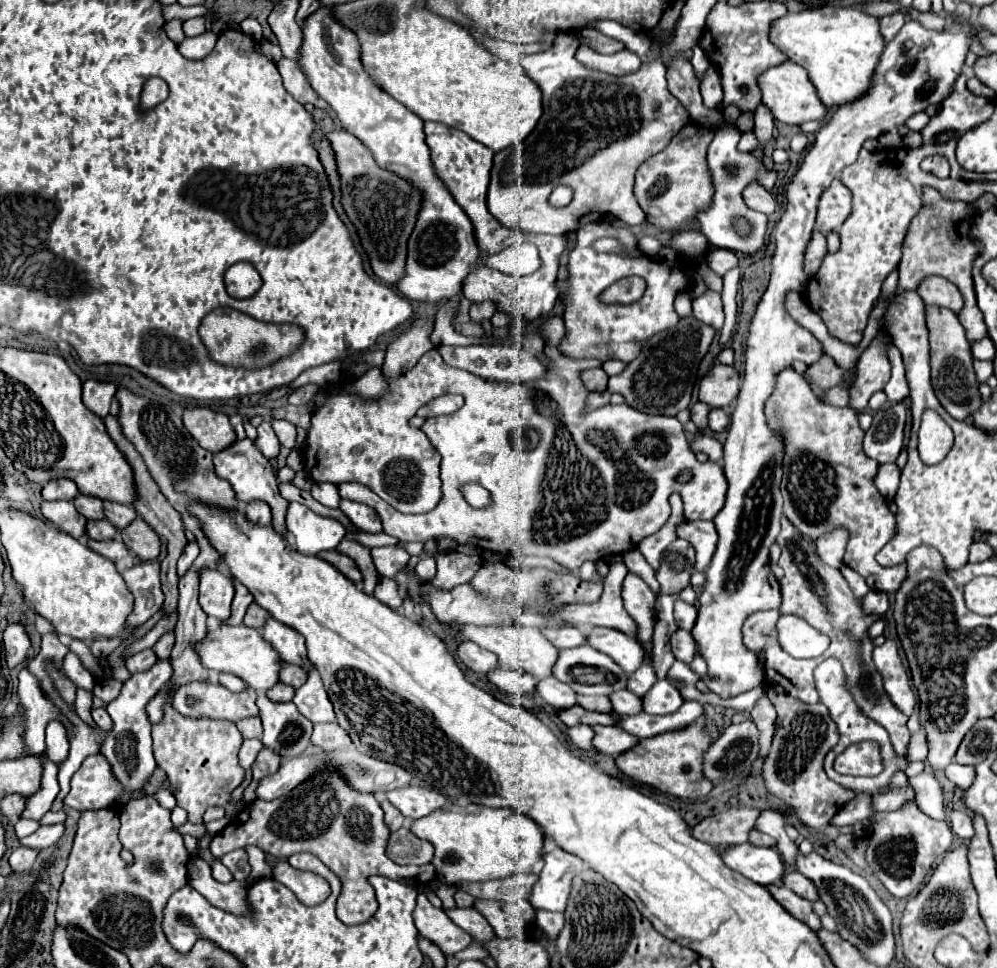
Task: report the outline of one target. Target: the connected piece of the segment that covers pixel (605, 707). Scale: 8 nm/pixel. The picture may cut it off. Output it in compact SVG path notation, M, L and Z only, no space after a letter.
M577 695L577 705L581 705L587 711L597 711L597 713L611 711L611 703L609 703L607 697L585 697L585 695Z

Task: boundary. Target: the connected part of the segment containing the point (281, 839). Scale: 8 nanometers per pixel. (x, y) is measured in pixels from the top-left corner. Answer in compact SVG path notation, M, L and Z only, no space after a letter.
M317 775L309 783L293 789L289 795L273 801L255 799L249 803L247 821L245 809L211 841L211 853L221 859L229 851L255 845L273 857L287 859L295 853L313 853L339 879L341 895L337 899L337 917L345 925L359 925L375 915L375 895L369 885L371 875L383 875L401 883L427 885L437 877L435 867L429 865L397 865L385 855L389 829L383 823L383 809L373 795L357 793L345 787L337 775Z

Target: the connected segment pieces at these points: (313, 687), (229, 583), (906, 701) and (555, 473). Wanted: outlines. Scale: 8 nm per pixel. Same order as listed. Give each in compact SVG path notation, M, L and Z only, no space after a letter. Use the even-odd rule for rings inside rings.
M317 669L309 673L309 679L295 691L293 703L297 705L299 713L305 715L311 723L331 723L335 721L333 703L327 697L327 691L323 689L321 677Z
M205 569L201 571L199 581L201 609L219 621L227 621L231 613L233 579L229 575L221 575L217 569Z
M887 639L881 647L873 649L873 661L877 671L883 677L883 687L889 695L889 699L893 701L893 705L907 717L911 717L911 713L915 711L915 693L909 685L909 677L907 671L899 659L897 653L897 645Z
M551 315L543 319L539 333L545 341L543 353L549 359L549 365L545 367L543 379L537 379L535 383L485 381L477 375L469 375L467 371L449 367L439 351L427 351L413 369L391 379L383 375L389 389L381 397L369 399L349 391L335 391L327 395L325 403L311 417L311 429L307 433L307 453L303 453L307 475L317 483L341 483L337 485L339 495L343 499L353 499L373 507L383 521L383 531L399 541L425 543L429 539L455 539L457 543L473 543L479 549L489 549L501 555L523 553L549 557L569 571L577 571L585 559L607 557L635 549L643 537L659 531L671 515L669 495L675 491L681 493L685 501L687 520L715 519L715 515L725 503L729 487L727 479L717 463L699 463L695 459L695 455L689 451L683 425L675 417L645 415L627 405L603 405L599 409L587 411L585 403L589 397L589 389L581 381L581 373L585 369L599 367L601 363L591 359L573 361L561 357L561 353L557 351L557 343L563 337L561 317ZM447 393L457 393L465 397L464 405L457 413L429 418L421 425L421 431L409 427L409 419L417 413L419 407ZM685 469L691 471L691 479L679 481L677 477ZM471 481L491 491L491 507L473 509L463 499L459 487L461 483Z

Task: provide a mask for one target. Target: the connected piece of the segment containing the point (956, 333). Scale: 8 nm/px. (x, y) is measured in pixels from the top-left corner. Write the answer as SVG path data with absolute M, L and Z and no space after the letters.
M927 305L925 313L929 327L929 343L931 343L931 379L933 379L935 395L951 417L969 421L969 413L973 413L975 407L981 405L981 397L977 391L979 383L975 381L975 373L971 365L971 345L965 339L965 329L961 327L957 315L951 309Z

